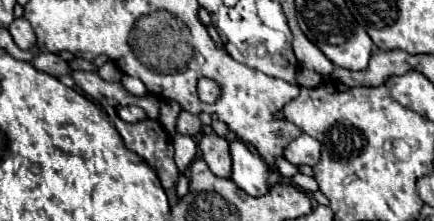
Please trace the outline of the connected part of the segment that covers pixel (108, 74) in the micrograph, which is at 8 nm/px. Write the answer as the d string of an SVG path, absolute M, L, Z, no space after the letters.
M111 61L99 68L99 75L107 81L120 81L123 76L121 70Z

